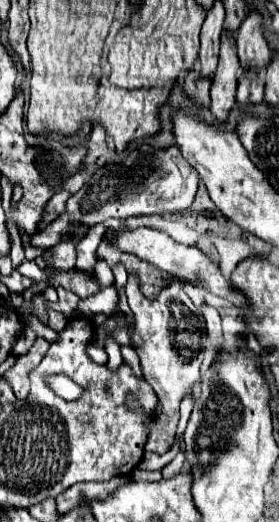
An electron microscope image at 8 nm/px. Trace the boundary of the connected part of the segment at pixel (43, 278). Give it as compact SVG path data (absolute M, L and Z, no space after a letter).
M25 260L25 262L21 262L21 264L17 266L17 270L19 270L23 276L31 278L35 284L49 284L49 274L43 272L43 270L35 264L35 260Z

